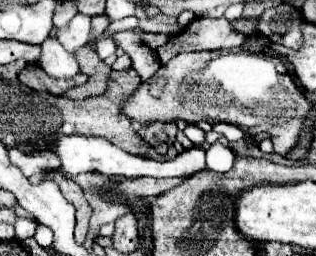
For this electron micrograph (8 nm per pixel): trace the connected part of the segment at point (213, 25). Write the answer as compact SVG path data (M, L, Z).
M196 17L180 35L168 39L166 45L156 49L156 55L162 65L166 65L174 55L182 51L222 51L238 49L244 43L244 35L236 33L230 23L210 17Z

